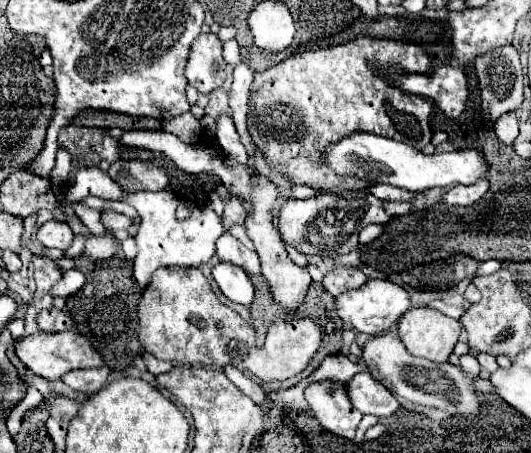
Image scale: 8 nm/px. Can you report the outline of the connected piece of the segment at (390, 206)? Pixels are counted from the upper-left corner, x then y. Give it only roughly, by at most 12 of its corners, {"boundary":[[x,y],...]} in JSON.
{"boundary":[[385,201],[385,212],[391,216],[406,215],[413,210],[408,202]]}

